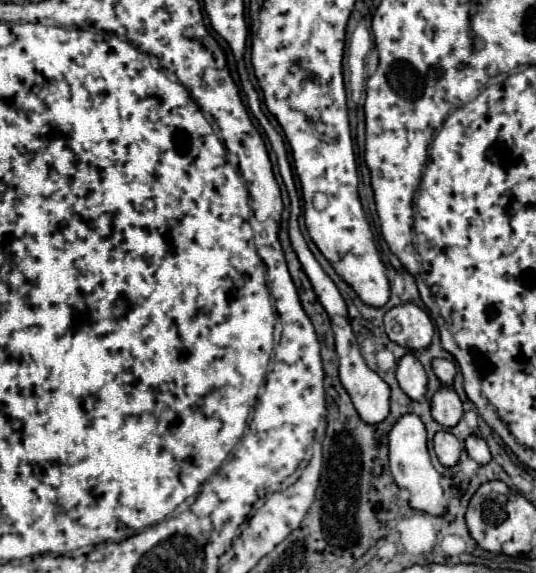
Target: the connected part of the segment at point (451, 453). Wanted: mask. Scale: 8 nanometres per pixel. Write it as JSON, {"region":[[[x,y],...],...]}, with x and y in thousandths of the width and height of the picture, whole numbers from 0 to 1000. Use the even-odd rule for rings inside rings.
{"region":[[[817,752],[810,763],[810,787],[828,815],[847,815],[858,801],[858,773],[840,752]]]}

